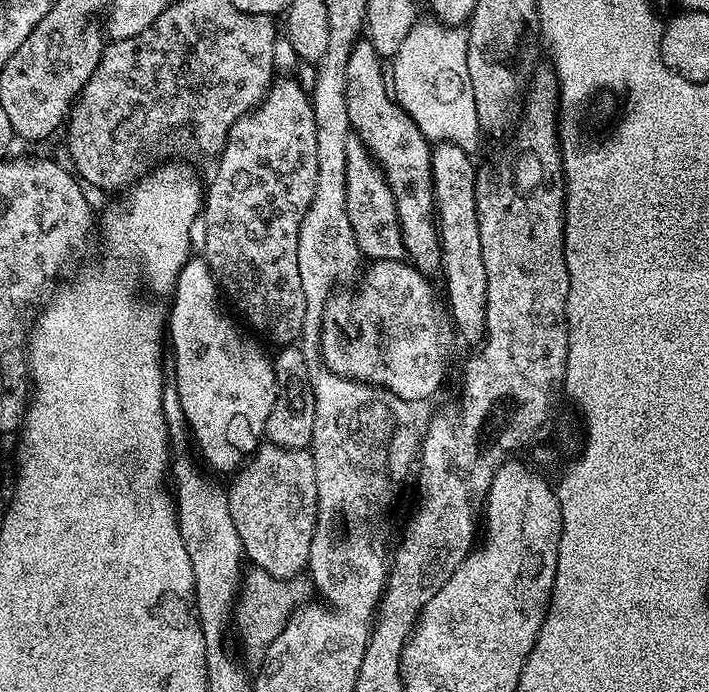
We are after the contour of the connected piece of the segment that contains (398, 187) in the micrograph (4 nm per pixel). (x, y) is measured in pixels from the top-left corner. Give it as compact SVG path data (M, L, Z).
M367 38L357 39L356 44L350 50L350 56L346 58L346 114L348 115L349 129L364 143L364 147L368 149L372 159L376 161L381 172L384 173L384 180L388 183L388 189L392 195L392 201L396 207L396 221L400 227L400 241L404 247L404 256L414 265L416 271L423 274L430 274L440 268L440 235L438 233L438 225L434 217L434 201L432 199L432 150L433 145L422 134L422 130L418 130L416 123L410 118L410 114L406 114L406 110L396 103L395 99L390 95L390 84L386 79L386 68L382 65L382 57L375 52L374 46Z

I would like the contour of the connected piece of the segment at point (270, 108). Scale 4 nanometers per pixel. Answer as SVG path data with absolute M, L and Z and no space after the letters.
M273 79L272 87L268 89L267 94L265 94L259 105L253 108L252 111L247 112L242 118L238 118L238 122L234 122L234 126L230 126L228 140L224 143L224 149L220 152L218 163L220 165L217 166L216 173L212 176L212 185L209 188L207 185L202 205L202 228L204 224L204 252L202 252L202 259L208 263L208 269L211 270L212 277L216 280L219 291L227 299L228 296L232 299L233 306L244 315L245 321L243 320L243 323L253 333L259 334L269 345L271 345L270 343L276 344L275 346L295 345L301 339L304 330L304 315L306 314L302 278L298 278L298 230L314 196L314 186L318 176L314 110L305 85L303 88L296 80Z

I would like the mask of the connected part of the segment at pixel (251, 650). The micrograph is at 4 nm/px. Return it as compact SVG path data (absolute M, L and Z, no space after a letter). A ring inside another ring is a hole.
M260 569L250 570L248 574L245 573L239 587L232 620L247 656L252 662L258 662L270 646L270 642L285 628L292 613L313 599L315 588L311 577L306 574L292 576L290 579L276 579Z

